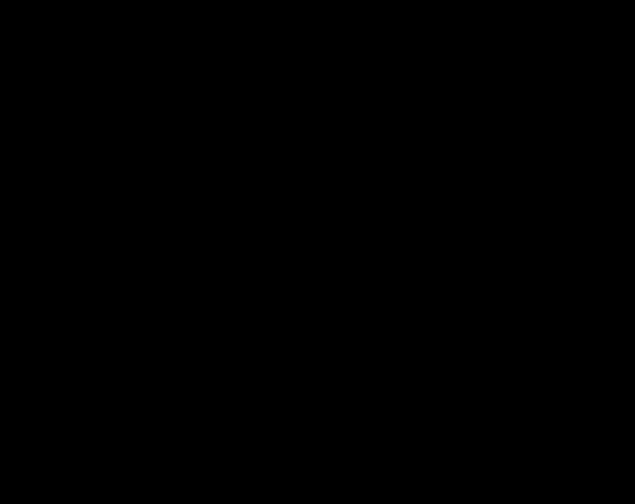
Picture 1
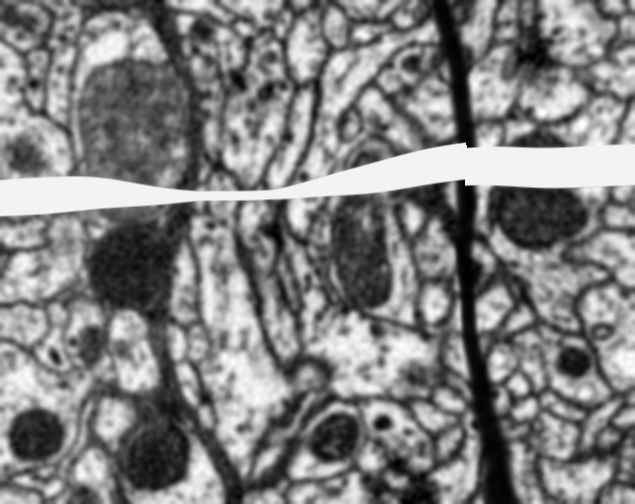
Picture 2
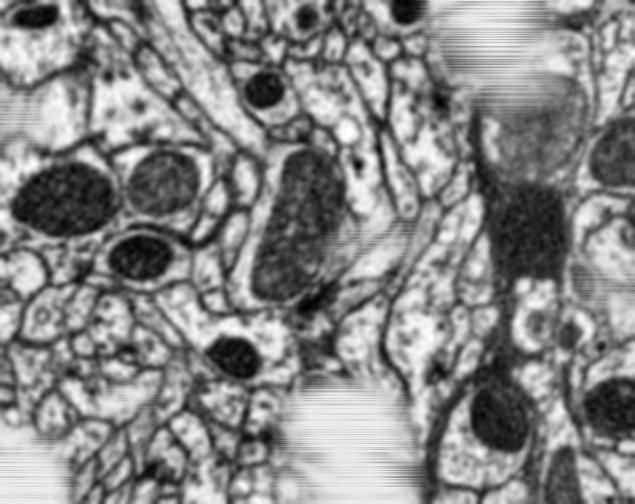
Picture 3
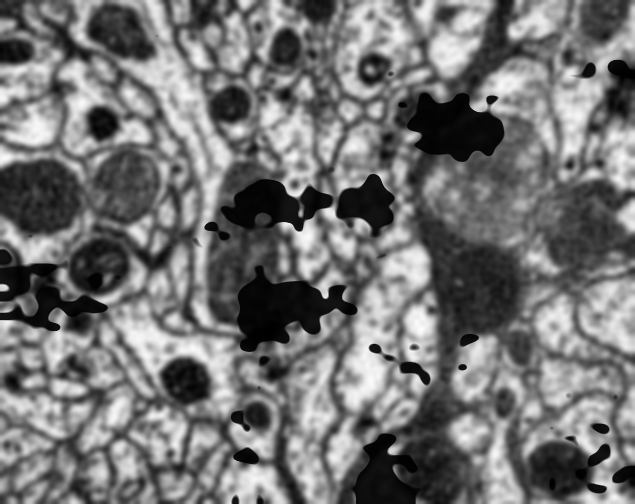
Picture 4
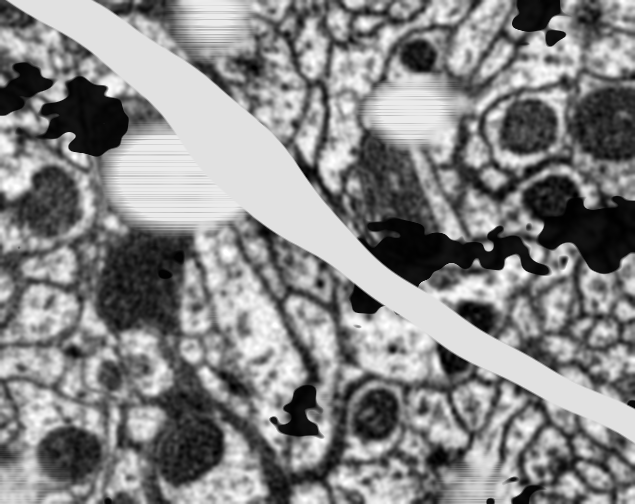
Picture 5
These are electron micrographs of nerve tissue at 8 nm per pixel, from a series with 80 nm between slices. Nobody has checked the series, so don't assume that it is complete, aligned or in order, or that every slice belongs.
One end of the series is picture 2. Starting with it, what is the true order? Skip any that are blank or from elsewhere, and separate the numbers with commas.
2, 5, 3, 4

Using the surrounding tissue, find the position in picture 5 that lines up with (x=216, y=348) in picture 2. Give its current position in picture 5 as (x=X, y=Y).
(x=237, y=337)

